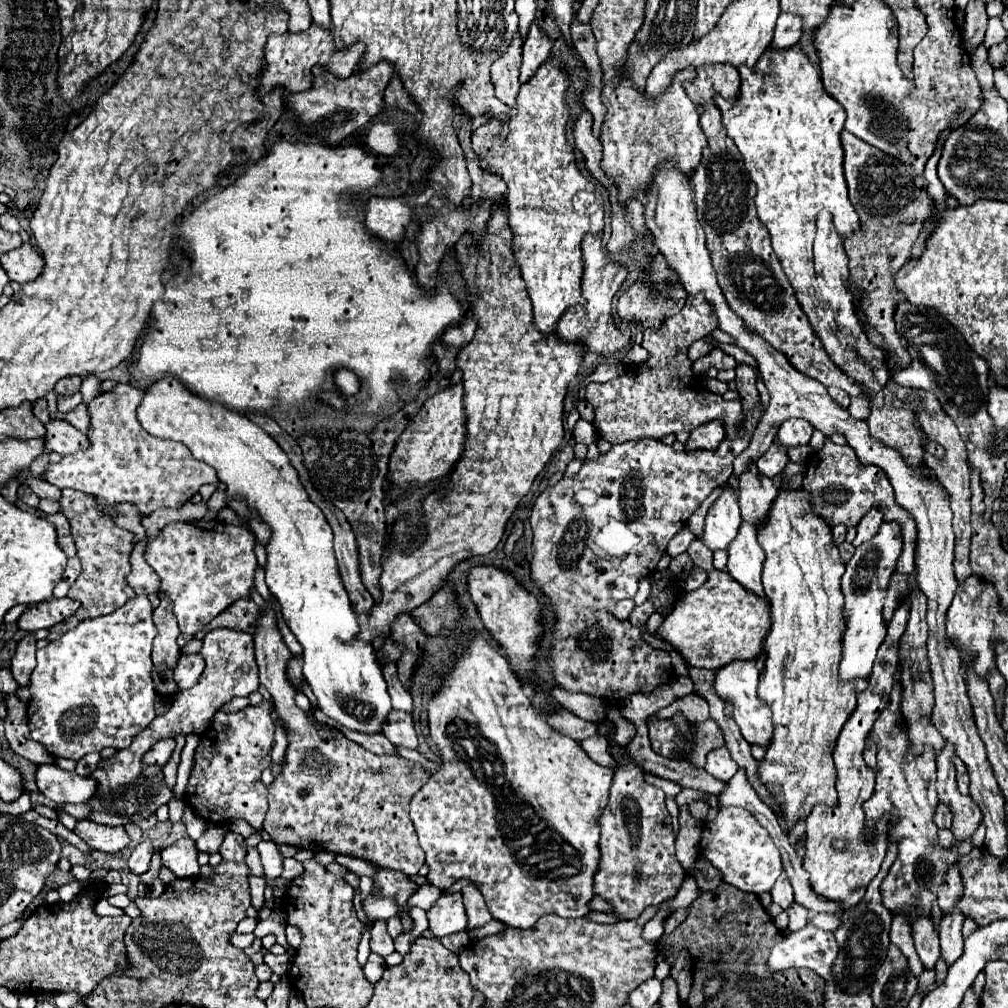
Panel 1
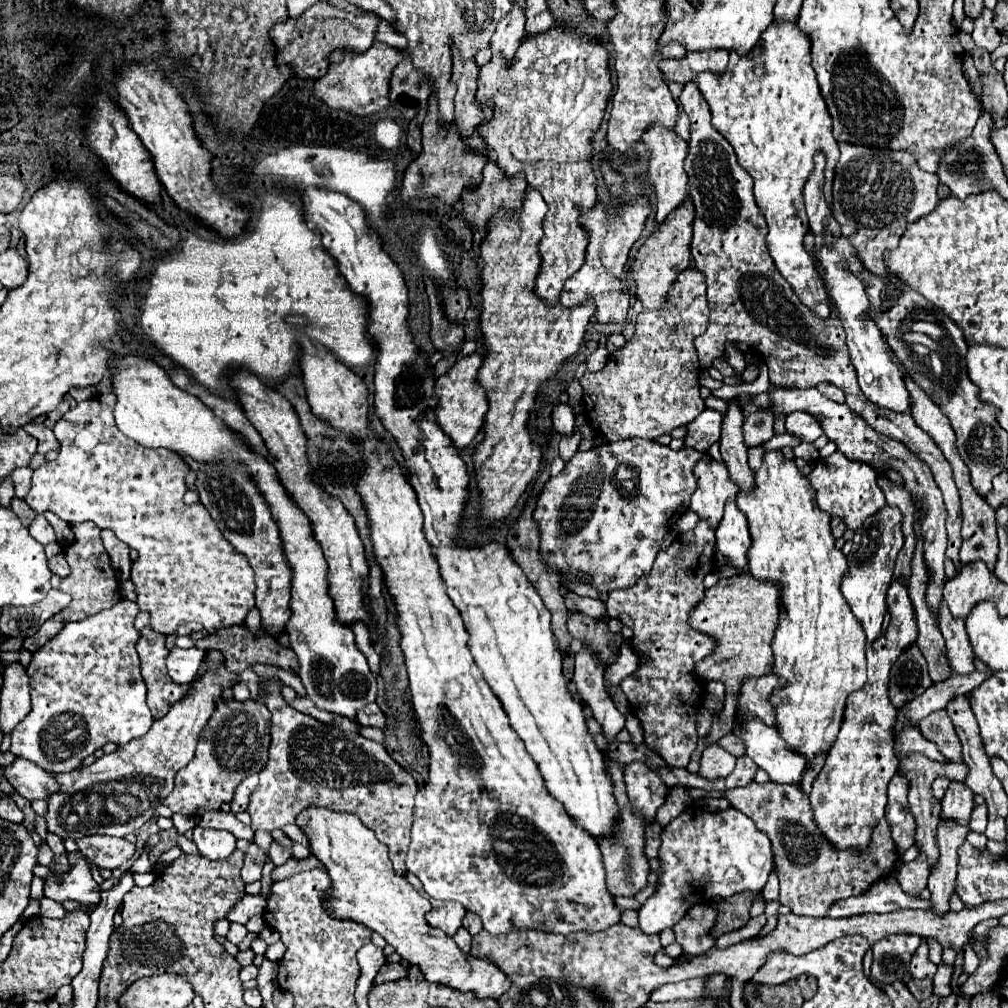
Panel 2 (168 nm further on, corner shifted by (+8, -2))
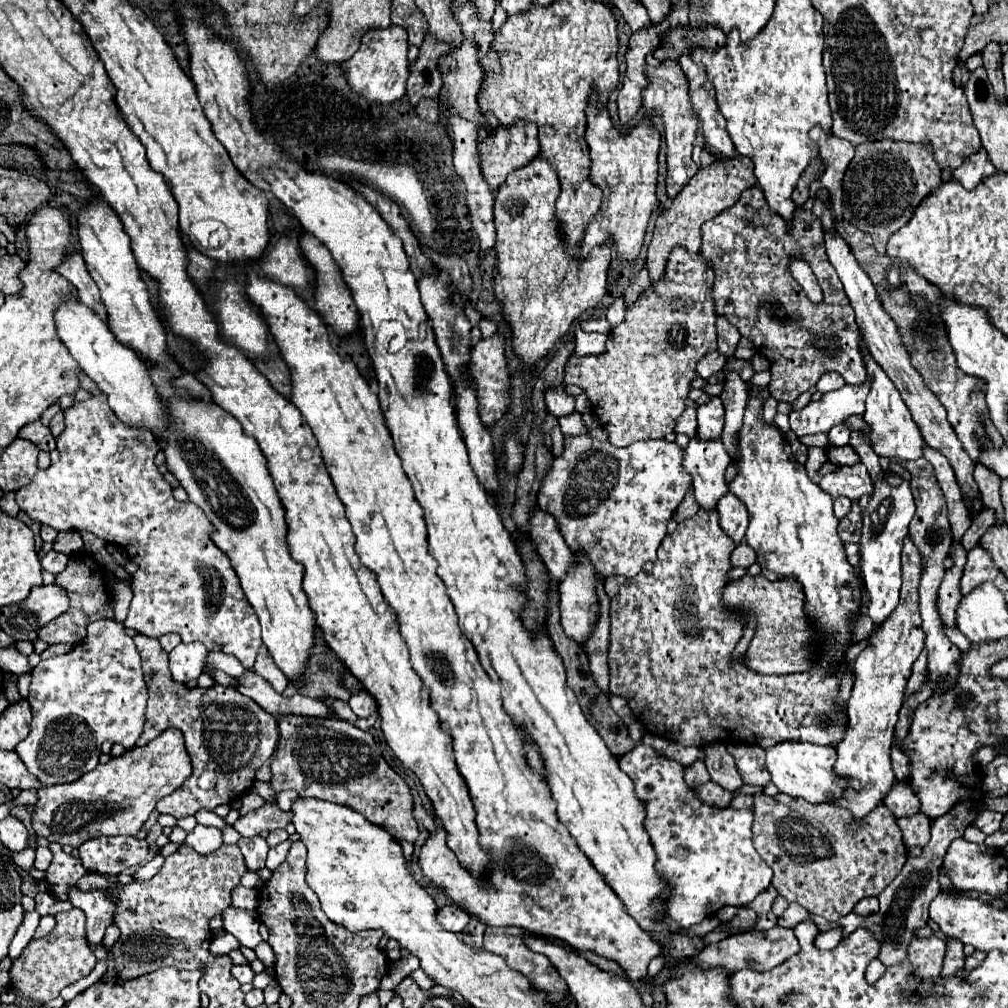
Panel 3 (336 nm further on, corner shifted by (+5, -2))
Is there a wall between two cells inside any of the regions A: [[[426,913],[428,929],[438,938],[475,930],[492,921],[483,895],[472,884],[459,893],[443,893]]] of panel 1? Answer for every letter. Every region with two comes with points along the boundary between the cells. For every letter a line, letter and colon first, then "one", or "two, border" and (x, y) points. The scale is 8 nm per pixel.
A: two, border (462, 892), (463, 905), (467, 915), (466, 926), (468, 928)

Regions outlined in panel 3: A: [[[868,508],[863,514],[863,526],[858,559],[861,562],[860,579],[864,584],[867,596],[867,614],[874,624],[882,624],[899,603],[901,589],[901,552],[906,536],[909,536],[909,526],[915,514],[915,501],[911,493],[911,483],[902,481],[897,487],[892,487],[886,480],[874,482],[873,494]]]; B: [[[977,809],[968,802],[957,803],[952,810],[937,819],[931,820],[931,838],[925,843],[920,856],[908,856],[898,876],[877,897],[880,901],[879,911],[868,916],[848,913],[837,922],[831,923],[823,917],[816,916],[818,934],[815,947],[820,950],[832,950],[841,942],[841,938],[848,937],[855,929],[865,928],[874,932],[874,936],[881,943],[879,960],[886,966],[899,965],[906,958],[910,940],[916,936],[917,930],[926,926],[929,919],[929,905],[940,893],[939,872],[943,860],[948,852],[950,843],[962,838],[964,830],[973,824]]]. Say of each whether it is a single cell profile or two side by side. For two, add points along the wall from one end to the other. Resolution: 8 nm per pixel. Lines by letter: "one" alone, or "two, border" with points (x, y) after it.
A: one
B: two, border (818, 932), (838, 927), (841, 937)

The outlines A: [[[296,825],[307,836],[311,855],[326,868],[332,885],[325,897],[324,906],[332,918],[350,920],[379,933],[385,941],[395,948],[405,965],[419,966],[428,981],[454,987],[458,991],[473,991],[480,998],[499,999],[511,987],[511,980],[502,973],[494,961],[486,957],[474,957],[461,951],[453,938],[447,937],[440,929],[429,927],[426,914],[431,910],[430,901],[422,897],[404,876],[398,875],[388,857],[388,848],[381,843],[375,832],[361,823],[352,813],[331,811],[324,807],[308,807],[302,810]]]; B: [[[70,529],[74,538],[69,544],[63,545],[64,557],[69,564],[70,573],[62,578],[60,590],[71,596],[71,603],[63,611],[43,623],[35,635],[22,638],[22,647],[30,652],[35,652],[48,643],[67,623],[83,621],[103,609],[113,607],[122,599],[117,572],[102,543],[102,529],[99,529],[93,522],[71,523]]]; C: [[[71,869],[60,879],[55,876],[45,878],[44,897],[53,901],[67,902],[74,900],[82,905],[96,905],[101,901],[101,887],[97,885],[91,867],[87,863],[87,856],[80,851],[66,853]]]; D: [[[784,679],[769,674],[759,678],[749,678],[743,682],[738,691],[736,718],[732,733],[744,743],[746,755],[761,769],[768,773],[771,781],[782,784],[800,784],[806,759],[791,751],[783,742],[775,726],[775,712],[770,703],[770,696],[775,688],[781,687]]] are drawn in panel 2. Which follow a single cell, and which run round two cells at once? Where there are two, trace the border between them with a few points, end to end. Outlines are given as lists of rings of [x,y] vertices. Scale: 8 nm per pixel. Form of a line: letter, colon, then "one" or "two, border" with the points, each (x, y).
A: one
B: one
C: one
D: two, border (736, 710), (747, 710), (759, 716), (768, 725), (774, 726)

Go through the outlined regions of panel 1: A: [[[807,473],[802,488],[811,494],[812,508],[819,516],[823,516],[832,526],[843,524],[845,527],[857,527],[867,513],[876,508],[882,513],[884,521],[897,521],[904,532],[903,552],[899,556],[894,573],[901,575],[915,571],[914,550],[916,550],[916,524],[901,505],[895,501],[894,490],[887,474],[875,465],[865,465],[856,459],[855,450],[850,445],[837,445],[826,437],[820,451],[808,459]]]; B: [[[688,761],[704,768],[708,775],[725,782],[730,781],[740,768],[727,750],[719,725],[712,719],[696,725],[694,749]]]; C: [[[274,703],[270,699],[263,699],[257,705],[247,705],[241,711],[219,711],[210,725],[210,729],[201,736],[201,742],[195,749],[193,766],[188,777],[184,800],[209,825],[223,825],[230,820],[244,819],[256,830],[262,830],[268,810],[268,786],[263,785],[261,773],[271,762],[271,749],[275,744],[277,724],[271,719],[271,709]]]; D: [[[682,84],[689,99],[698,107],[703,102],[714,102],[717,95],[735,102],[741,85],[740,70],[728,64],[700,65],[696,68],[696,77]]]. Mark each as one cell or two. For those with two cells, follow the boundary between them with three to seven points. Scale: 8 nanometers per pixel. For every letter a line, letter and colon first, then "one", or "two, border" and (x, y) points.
A: one
B: two, border (725, 746), (711, 750), (705, 757), (704, 767)
C: one
D: one

